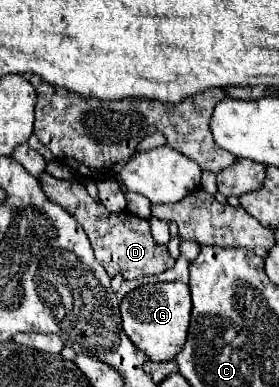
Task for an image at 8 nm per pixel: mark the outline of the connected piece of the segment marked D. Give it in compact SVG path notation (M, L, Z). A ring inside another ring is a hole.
M46 171L40 173L38 181L40 181L42 189L46 191L46 197L50 201L58 203L60 207L64 207L84 227L84 231L92 243L96 261L108 271L110 277L114 277L116 273L122 273L124 279L140 279L144 275L162 273L174 265L174 259L170 257L166 245L158 245L152 239L150 225L146 219L140 219L128 211L110 213L100 201L94 201L86 193L84 185L78 181L62 181L62 179L48 175Z

